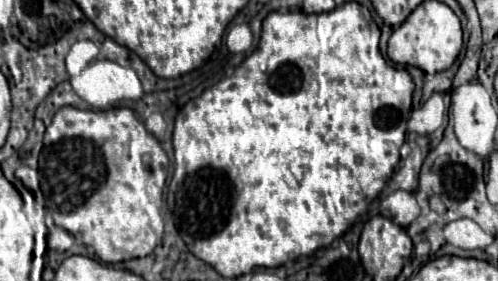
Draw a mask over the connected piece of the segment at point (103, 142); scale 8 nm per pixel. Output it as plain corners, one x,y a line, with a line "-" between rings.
61,107
53,121
51,121
51,129
47,127
45,137
43,137
43,149
39,155
39,177
41,177
41,191
47,199
47,209
53,215
53,221
57,227
69,231
77,241
81,241
83,245
89,245
95,249
95,255
105,261
105,263
121,263
121,261
129,261
135,257
147,257
149,253
153,253
153,249
161,243
163,237
165,223
163,213
167,210
163,200
163,188
167,179
167,153
161,149
159,141
147,133
145,125
133,115
131,109
109,109
109,111
81,111
75,107

